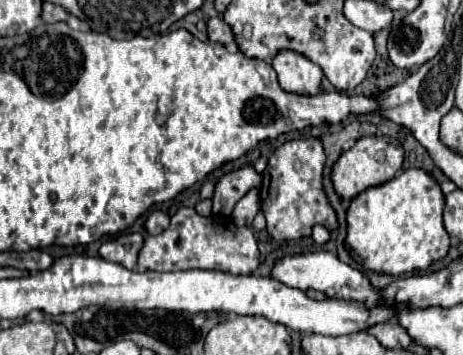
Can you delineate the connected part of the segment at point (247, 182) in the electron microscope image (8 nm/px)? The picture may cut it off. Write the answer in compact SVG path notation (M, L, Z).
M252 164L224 174L218 180L212 196L214 202L212 212L216 216L230 216L234 204L252 188L260 188L260 174L254 170Z

